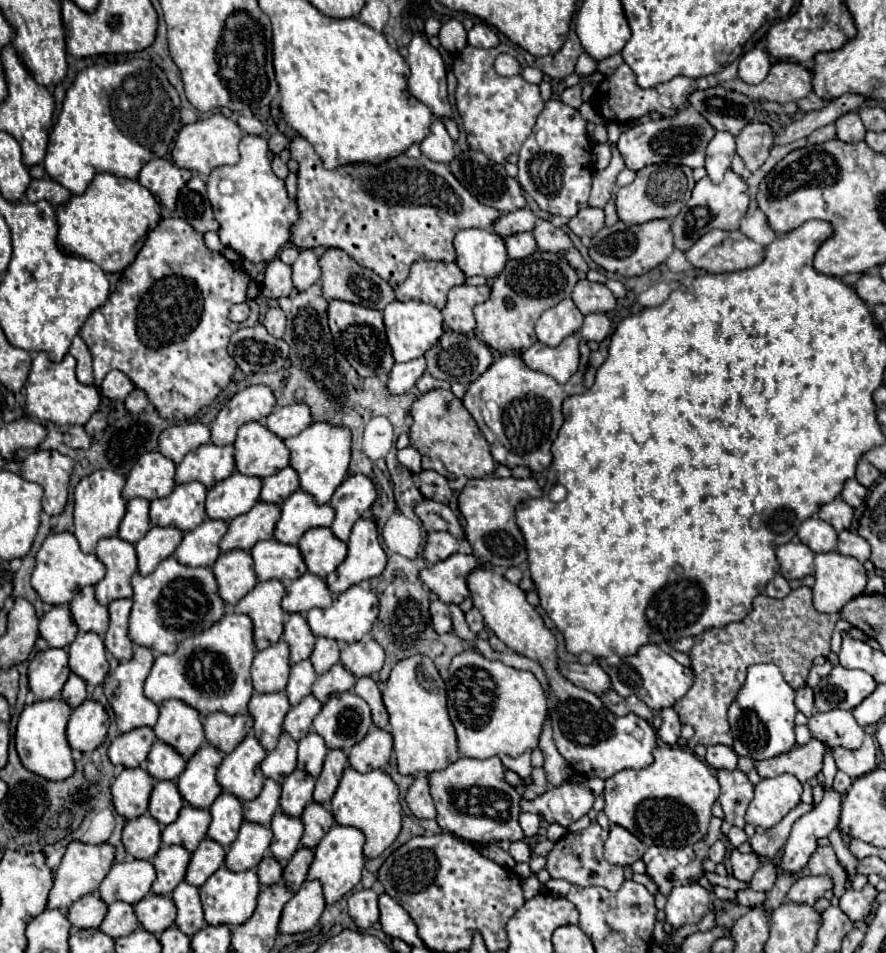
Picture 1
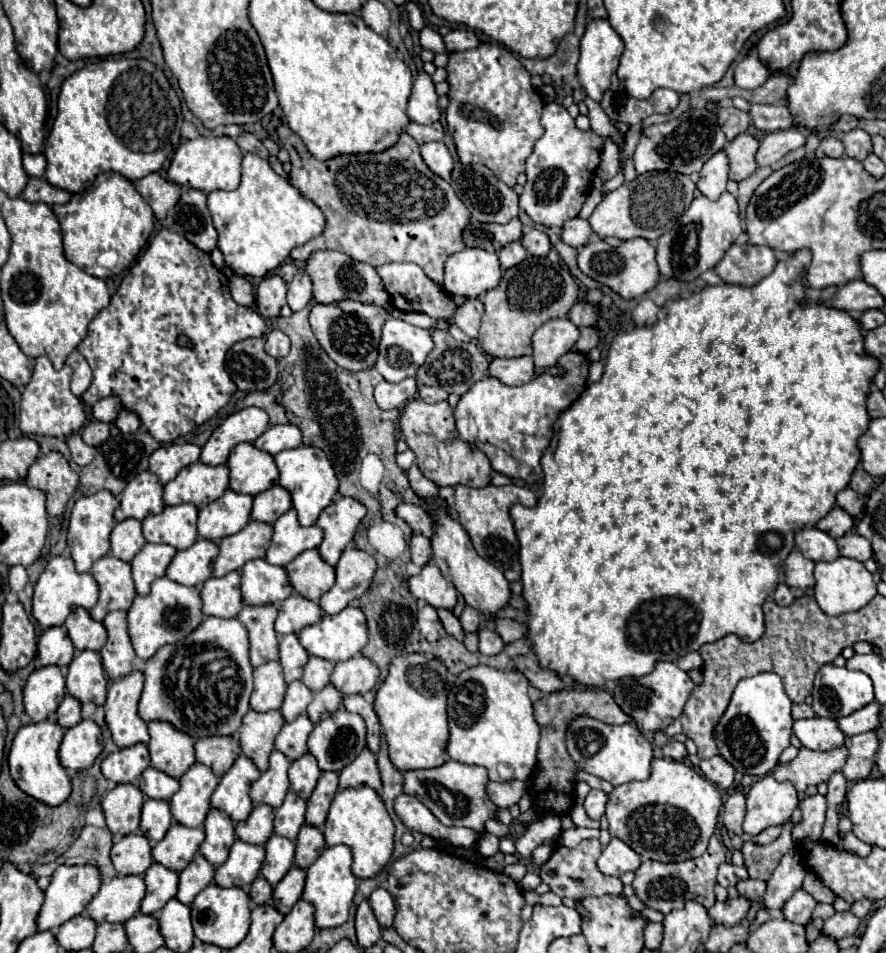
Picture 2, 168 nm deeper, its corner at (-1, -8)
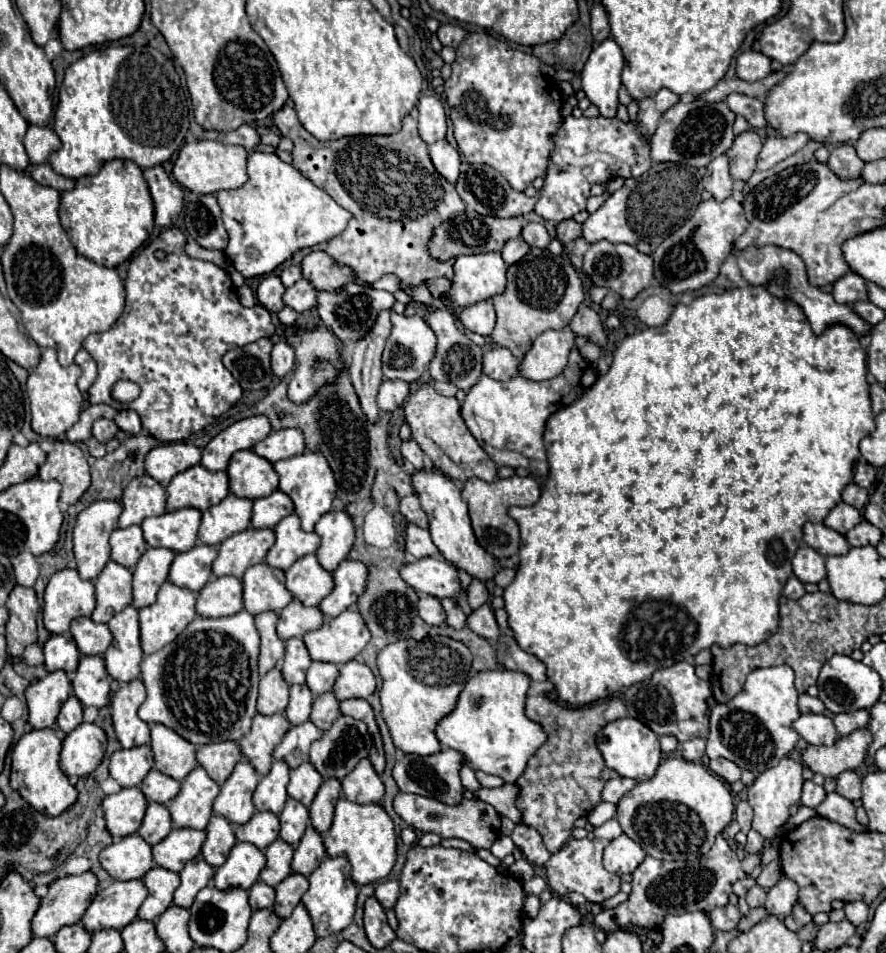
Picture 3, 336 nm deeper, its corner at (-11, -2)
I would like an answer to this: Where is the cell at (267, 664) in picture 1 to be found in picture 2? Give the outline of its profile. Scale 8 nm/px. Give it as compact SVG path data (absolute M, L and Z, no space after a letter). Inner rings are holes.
M267 662L253 670L255 688L251 694L251 708L257 712L279 710L287 690L283 680L283 666L279 662Z

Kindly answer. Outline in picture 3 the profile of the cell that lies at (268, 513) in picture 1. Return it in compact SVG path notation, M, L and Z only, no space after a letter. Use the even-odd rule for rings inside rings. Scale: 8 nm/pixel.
M247 528L231 538L227 538L223 544L219 544L219 554L213 562L213 574L215 576L235 576L243 578L243 572L253 566L261 564L269 552L269 548L275 544L273 530L255 530Z

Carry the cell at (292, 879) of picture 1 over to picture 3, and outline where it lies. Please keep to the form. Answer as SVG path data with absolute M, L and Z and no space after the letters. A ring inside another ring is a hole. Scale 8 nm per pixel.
M289 874L289 878L285 878L283 882L279 882L275 886L275 904L273 904L273 912L279 918L289 918L293 908L301 902L301 896L305 894L305 890L309 888L309 882L305 876L301 874Z

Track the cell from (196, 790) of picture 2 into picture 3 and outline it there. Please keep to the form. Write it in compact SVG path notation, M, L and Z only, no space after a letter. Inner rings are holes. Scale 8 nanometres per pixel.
M201 766L191 770L181 782L179 794L169 804L173 824L177 828L205 830L213 814L213 800L217 794L219 784L215 784Z

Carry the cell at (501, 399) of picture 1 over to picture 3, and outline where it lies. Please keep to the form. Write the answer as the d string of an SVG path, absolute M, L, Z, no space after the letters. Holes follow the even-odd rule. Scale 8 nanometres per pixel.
M571 350L569 364L563 370L563 374L545 382L531 382L521 376L513 376L509 382L497 382L483 374L477 380L477 384L467 392L467 398L461 404L461 416L469 432L479 440L481 448L491 456L491 460L497 466L511 466L511 468L523 466L537 476L545 476L549 472L545 444L543 444L543 430L547 418L555 410L567 406L577 396L581 396L595 380L597 380L595 368L585 358L581 358L579 350ZM475 414L493 422L491 440L483 442L479 426L475 422Z

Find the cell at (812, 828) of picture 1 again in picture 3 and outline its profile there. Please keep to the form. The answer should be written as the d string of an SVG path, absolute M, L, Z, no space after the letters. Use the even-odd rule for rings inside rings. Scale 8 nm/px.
M781 878L769 892L767 892L767 902L765 902L765 910L771 914L771 916L777 916L777 918L785 918L791 914L791 908L795 906L797 902L797 884L791 882L789 878Z

